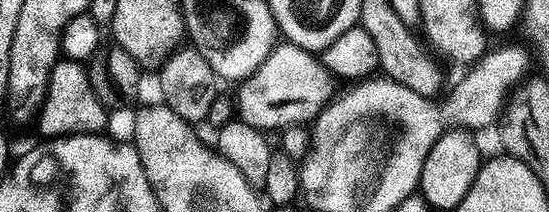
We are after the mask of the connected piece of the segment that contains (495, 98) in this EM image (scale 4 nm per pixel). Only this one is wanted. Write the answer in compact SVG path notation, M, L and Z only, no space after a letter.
M502 45L499 49L493 49L483 53L479 61L474 62L463 72L466 74L459 79L458 86L450 93L448 105L450 117L454 120L451 122L470 131L499 124L512 94L523 84L522 76L530 69L530 57L526 54L524 46Z

